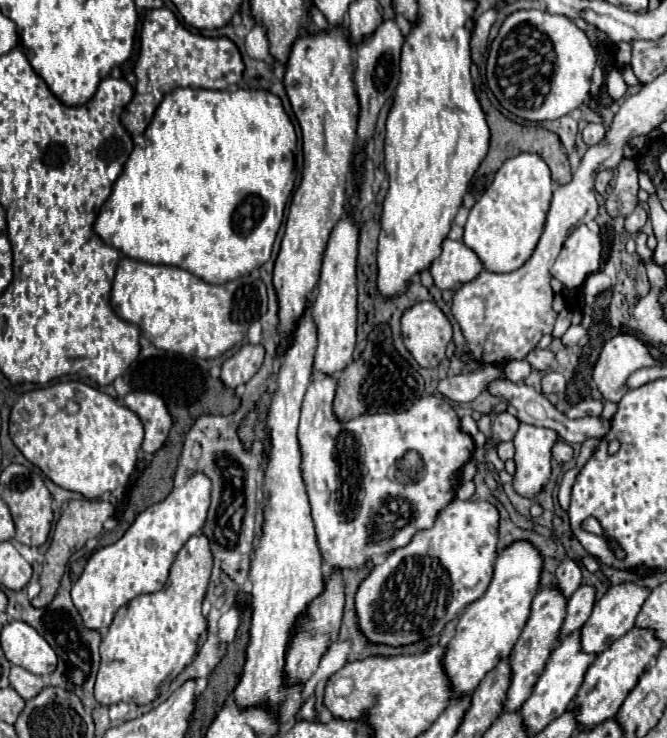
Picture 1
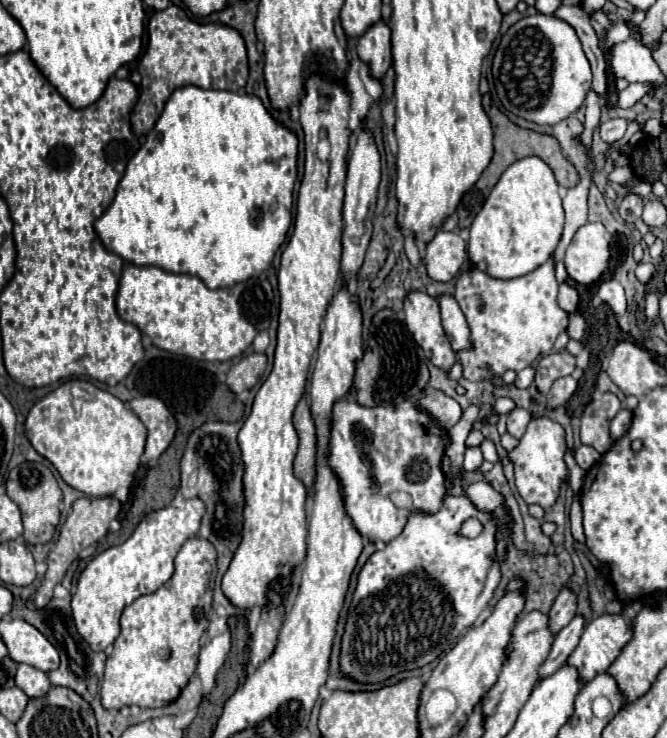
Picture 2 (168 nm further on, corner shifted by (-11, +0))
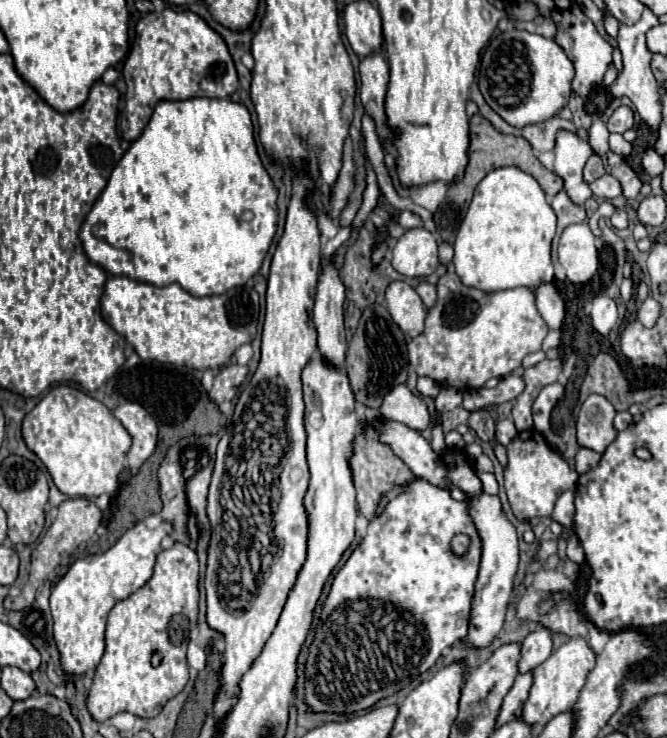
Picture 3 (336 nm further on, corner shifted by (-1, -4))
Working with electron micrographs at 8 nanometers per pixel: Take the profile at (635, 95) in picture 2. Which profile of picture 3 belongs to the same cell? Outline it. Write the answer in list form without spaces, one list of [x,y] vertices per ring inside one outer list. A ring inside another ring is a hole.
[[[598,114],[590,128],[589,138],[589,143],[597,155],[603,156],[610,150],[608,143],[609,135],[610,133],[602,120],[602,114]]]

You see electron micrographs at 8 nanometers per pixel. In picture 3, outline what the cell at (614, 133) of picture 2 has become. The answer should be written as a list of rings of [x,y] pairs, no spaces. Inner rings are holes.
[[[620,106],[612,112],[612,116],[608,118],[606,122],[606,128],[608,132],[618,132],[618,134],[624,134],[628,128],[634,126],[634,114],[628,106]]]

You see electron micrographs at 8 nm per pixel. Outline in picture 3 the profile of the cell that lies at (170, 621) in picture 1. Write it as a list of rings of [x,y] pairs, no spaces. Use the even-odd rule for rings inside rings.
[[[176,542],[172,548],[158,554],[150,582],[110,610],[106,650],[96,666],[88,694],[88,710],[94,720],[104,722],[118,712],[154,718],[168,700],[182,692],[188,682],[188,632],[192,616],[198,616],[198,578],[200,566],[196,552],[190,546]],[[154,650],[162,654],[158,668],[150,666],[150,654]]]

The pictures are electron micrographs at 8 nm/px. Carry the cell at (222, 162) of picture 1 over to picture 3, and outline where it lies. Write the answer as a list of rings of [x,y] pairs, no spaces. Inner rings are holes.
[[[188,98],[188,100],[162,100],[156,104],[154,114],[150,122],[146,124],[142,136],[128,148],[128,152],[122,156],[118,166],[112,170],[112,176],[108,180],[108,186],[96,200],[94,208],[86,216],[82,228],[80,228],[80,240],[84,244],[86,256],[90,262],[102,266],[110,274],[116,276],[130,276],[134,280],[146,280],[148,284],[172,284],[178,282],[186,292],[194,296],[212,296],[212,294],[222,294],[234,286],[246,284],[248,278],[252,278],[260,266],[262,260],[272,244],[272,238],[276,234],[276,224],[278,224],[278,188],[270,174],[266,172],[256,140],[254,140],[254,126],[250,112],[244,104],[232,102],[232,100],[220,100],[220,98]]]

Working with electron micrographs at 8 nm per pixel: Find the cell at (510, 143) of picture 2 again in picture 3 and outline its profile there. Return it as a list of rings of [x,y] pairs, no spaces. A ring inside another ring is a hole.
[[[474,114],[474,116],[470,118],[470,152],[468,152],[468,156],[470,156],[470,162],[468,162],[468,168],[466,168],[466,174],[464,174],[462,182],[452,184],[452,186],[448,188],[448,194],[446,194],[444,202],[440,204],[438,212],[434,214],[434,220],[436,220],[436,226],[438,226],[438,236],[440,236],[442,240],[450,242],[450,244],[454,242],[454,238],[456,238],[456,234],[458,234],[458,226],[450,226],[450,206],[460,206],[460,204],[470,202],[472,196],[474,196],[474,188],[478,186],[478,182],[480,182],[492,168],[518,166],[518,168],[522,168],[524,172],[532,174],[548,196],[556,196],[556,194],[564,188],[564,180],[562,180],[556,172],[552,172],[552,170],[548,170],[548,168],[544,168],[544,166],[540,164],[540,160],[534,156],[532,146],[530,146],[528,140],[498,132],[498,130],[496,130],[484,116],[480,116],[480,114]]]

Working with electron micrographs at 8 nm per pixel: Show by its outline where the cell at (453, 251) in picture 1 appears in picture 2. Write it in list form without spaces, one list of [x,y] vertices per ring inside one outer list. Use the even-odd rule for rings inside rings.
[[[438,230],[434,238],[426,244],[424,252],[424,268],[432,280],[448,282],[454,280],[460,272],[460,266],[468,260],[466,242],[456,232]]]

